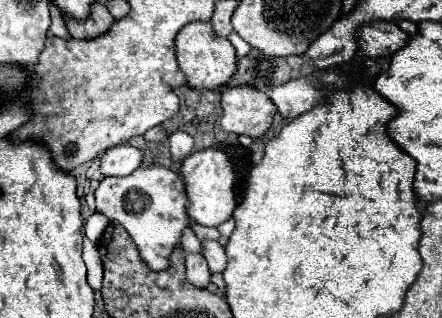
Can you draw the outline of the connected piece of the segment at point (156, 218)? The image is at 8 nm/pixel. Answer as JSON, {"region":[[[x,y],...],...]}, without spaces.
{"region":[[[152,165],[138,167],[128,177],[104,177],[94,191],[98,213],[104,213],[108,219],[118,221],[128,235],[138,245],[142,259],[154,269],[168,269],[170,253],[180,245],[184,227],[188,227],[186,217],[186,193],[182,179],[168,167]]]}

